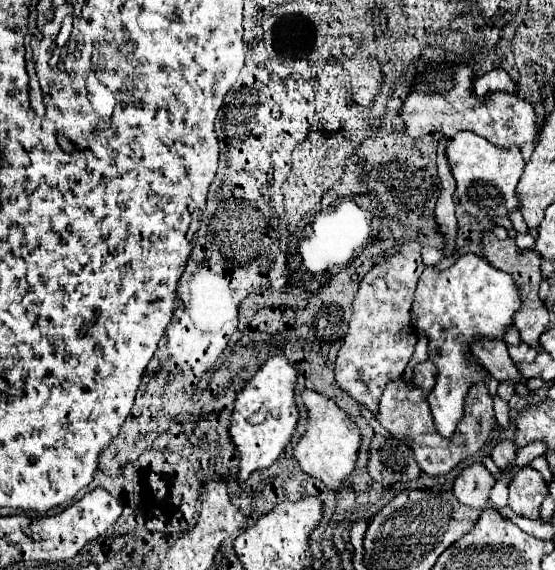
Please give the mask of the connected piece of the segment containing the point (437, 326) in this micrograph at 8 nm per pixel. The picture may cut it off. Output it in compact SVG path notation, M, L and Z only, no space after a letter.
M465 254L443 272L435 272L435 268L423 270L413 300L411 322L417 332L427 334L429 358L439 368L437 384L429 394L429 406L441 436L449 438L455 432L463 416L463 398L469 386L485 378L483 366L475 368L467 362L469 358L475 360L475 356L469 352L469 340L475 336L501 340L505 328L511 326L513 314L519 310L519 306L521 298L513 278L501 270L495 270L477 254Z

